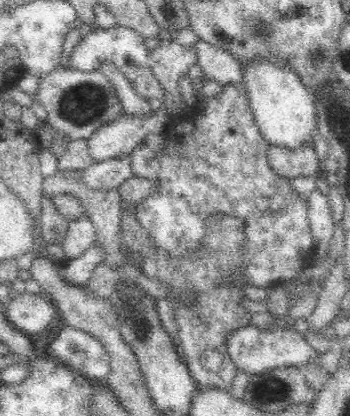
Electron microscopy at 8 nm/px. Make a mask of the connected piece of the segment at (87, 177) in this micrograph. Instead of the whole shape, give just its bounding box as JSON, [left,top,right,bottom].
[77,140,145,190]

